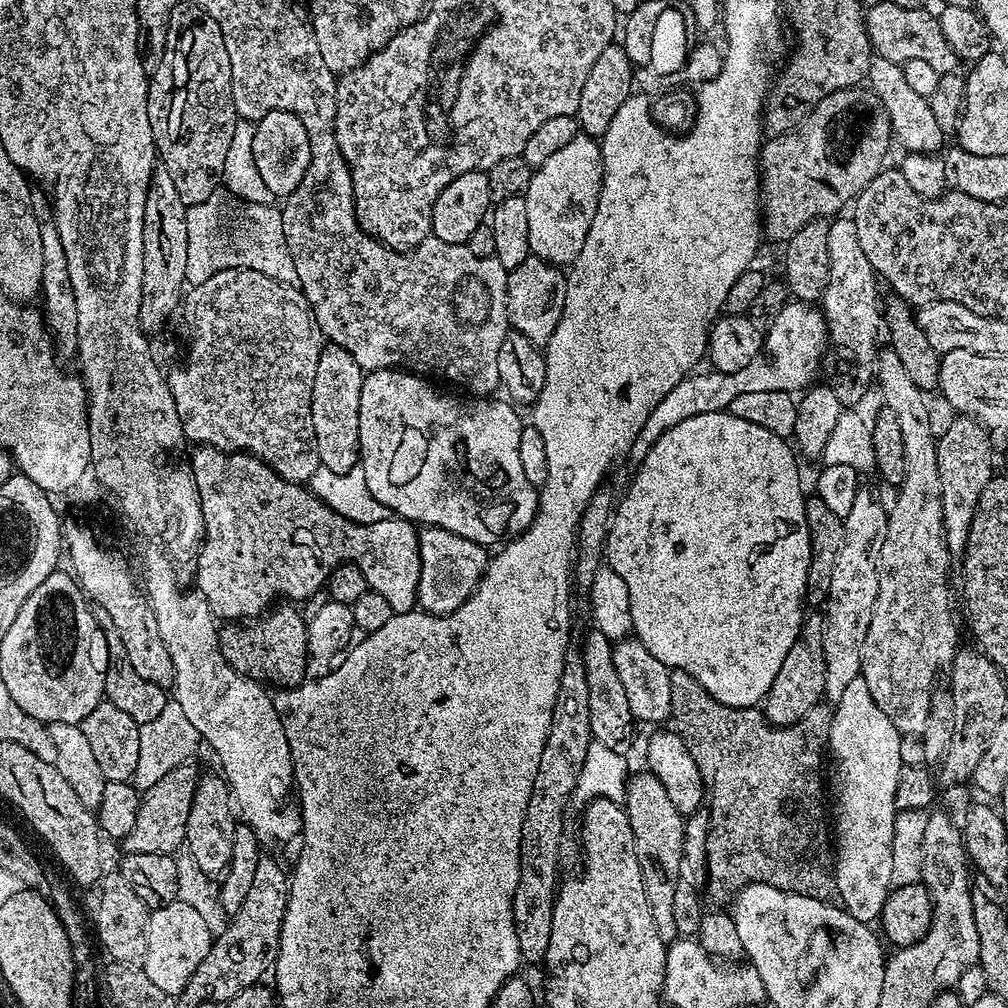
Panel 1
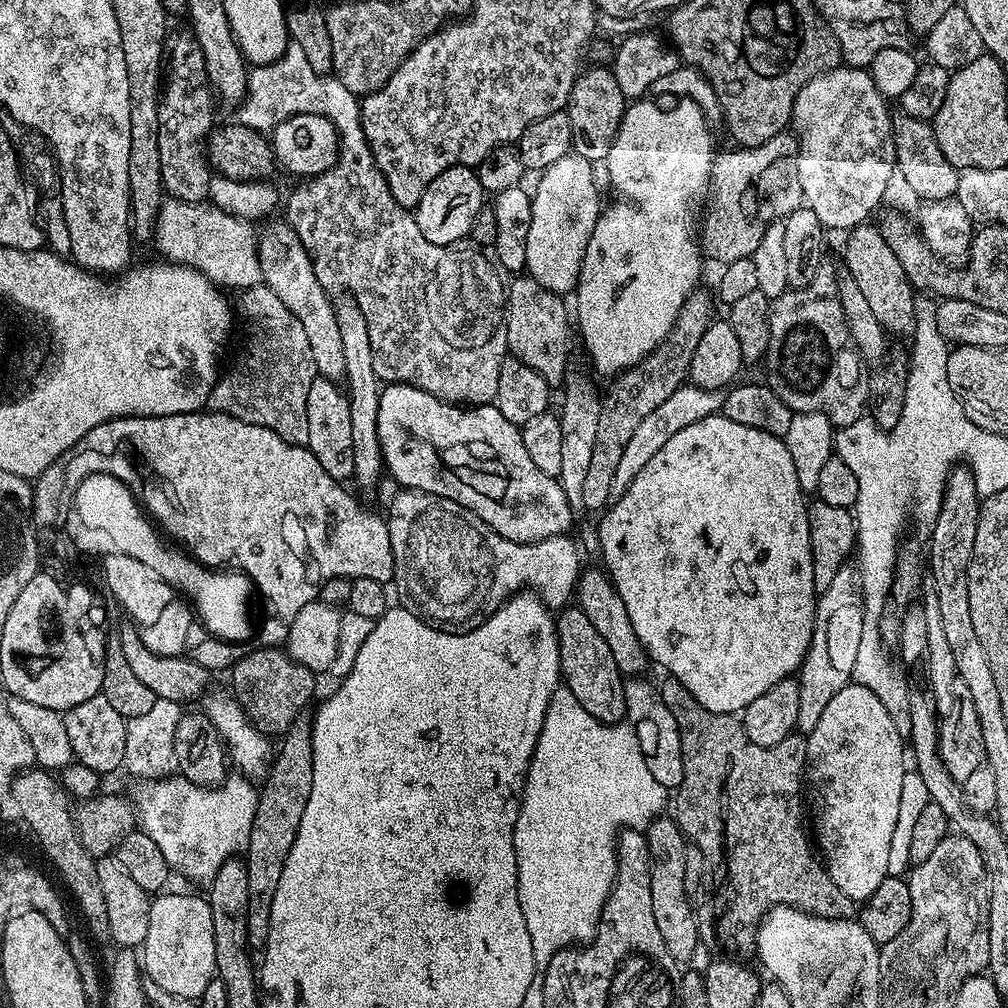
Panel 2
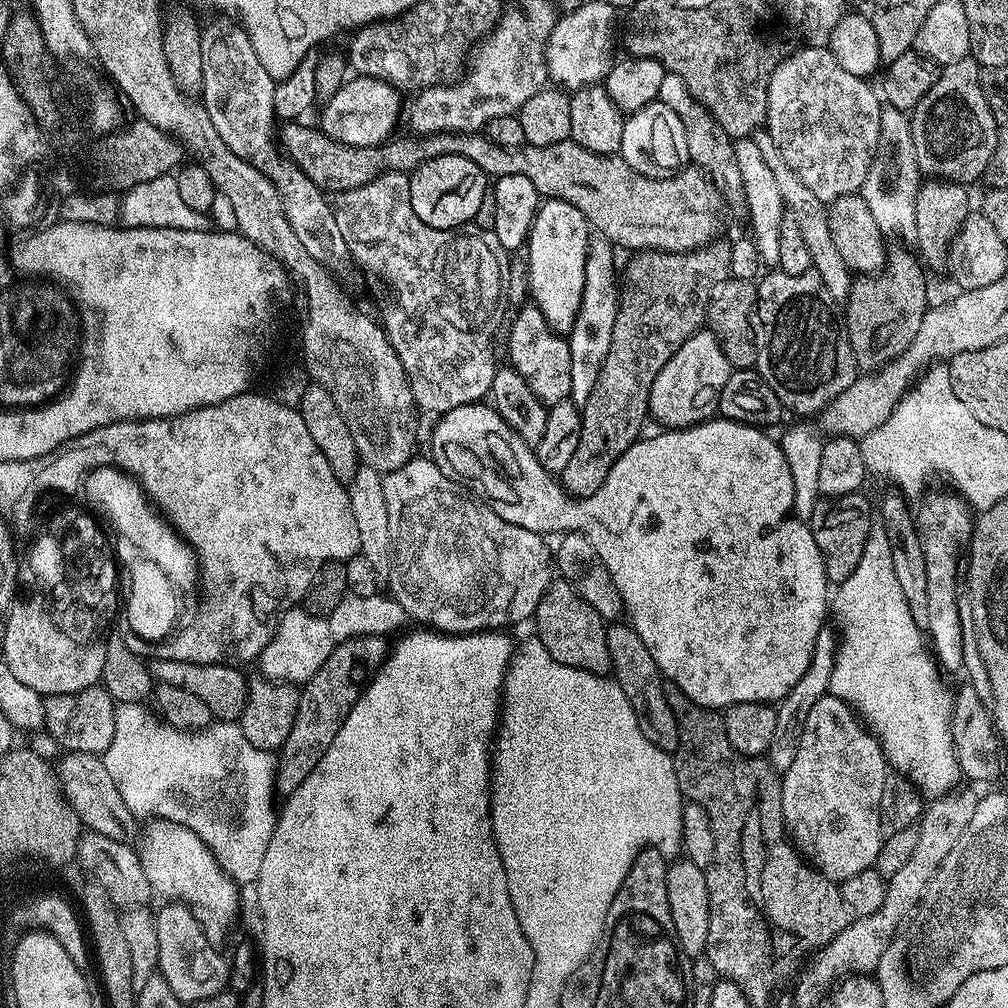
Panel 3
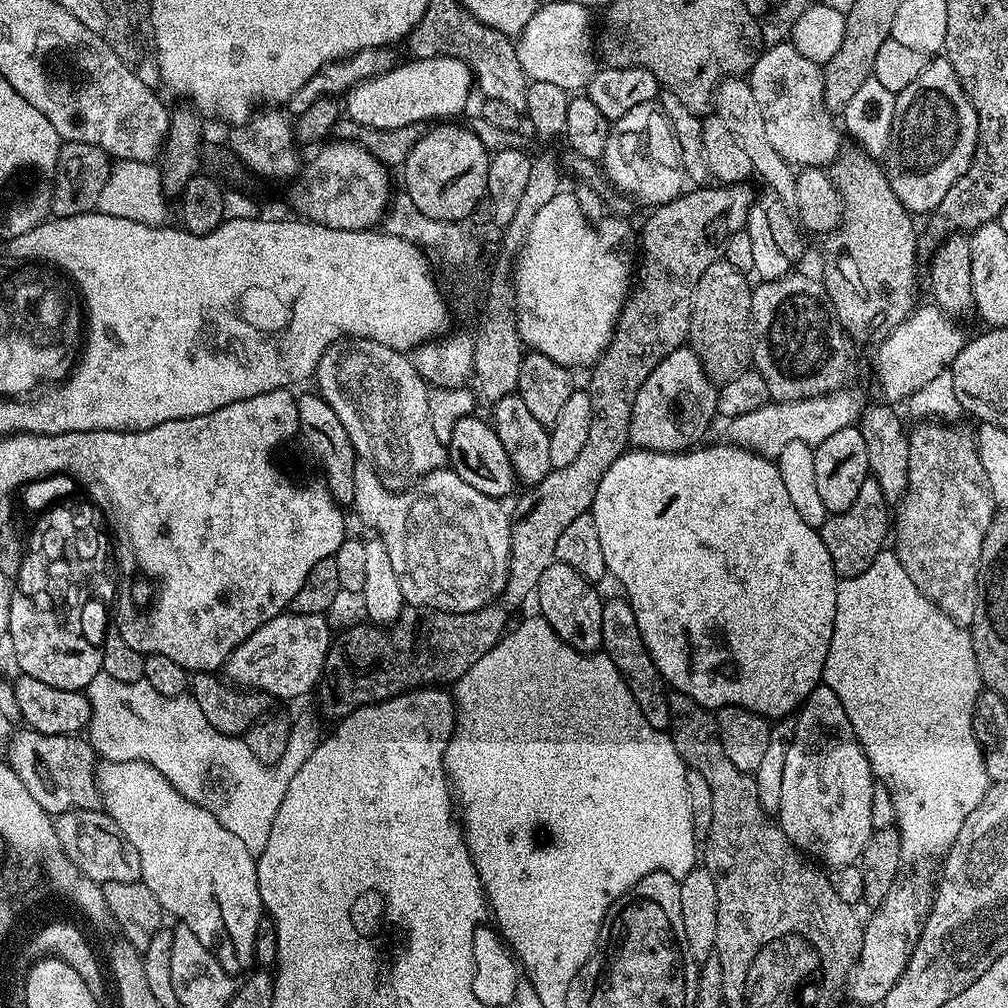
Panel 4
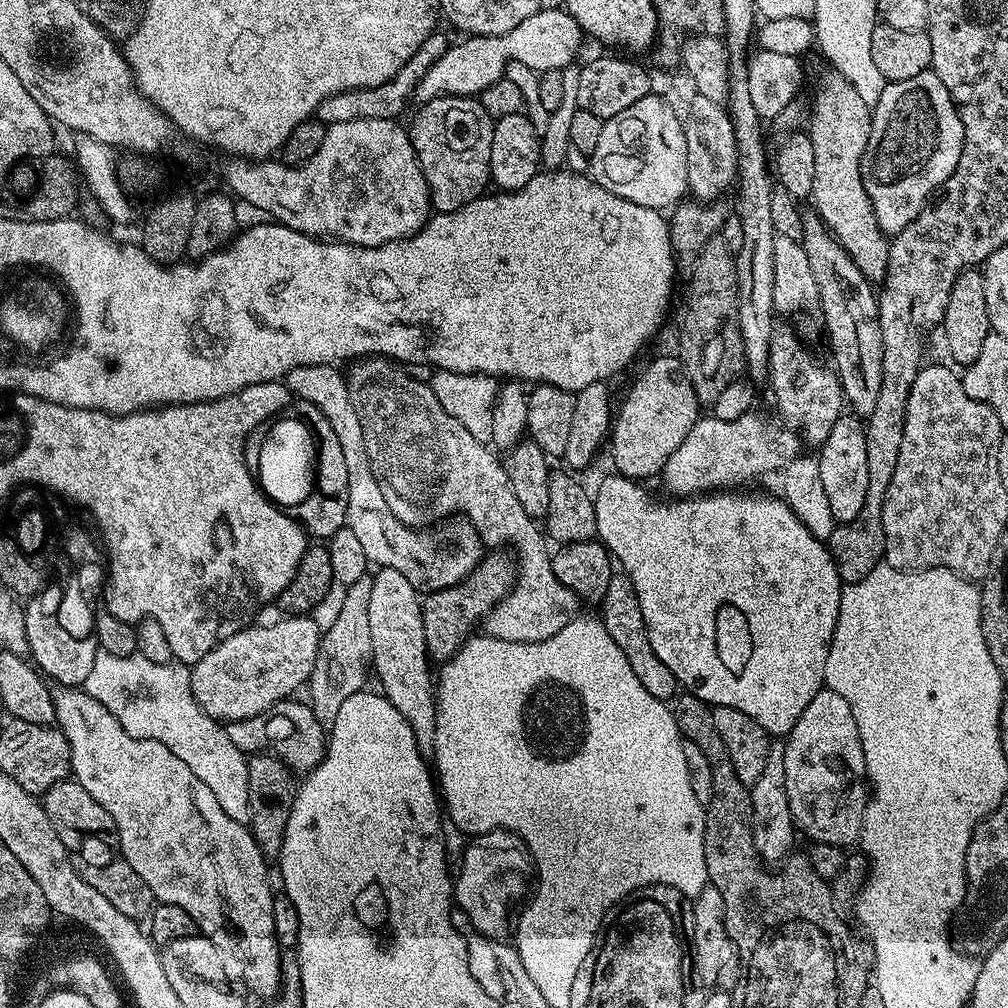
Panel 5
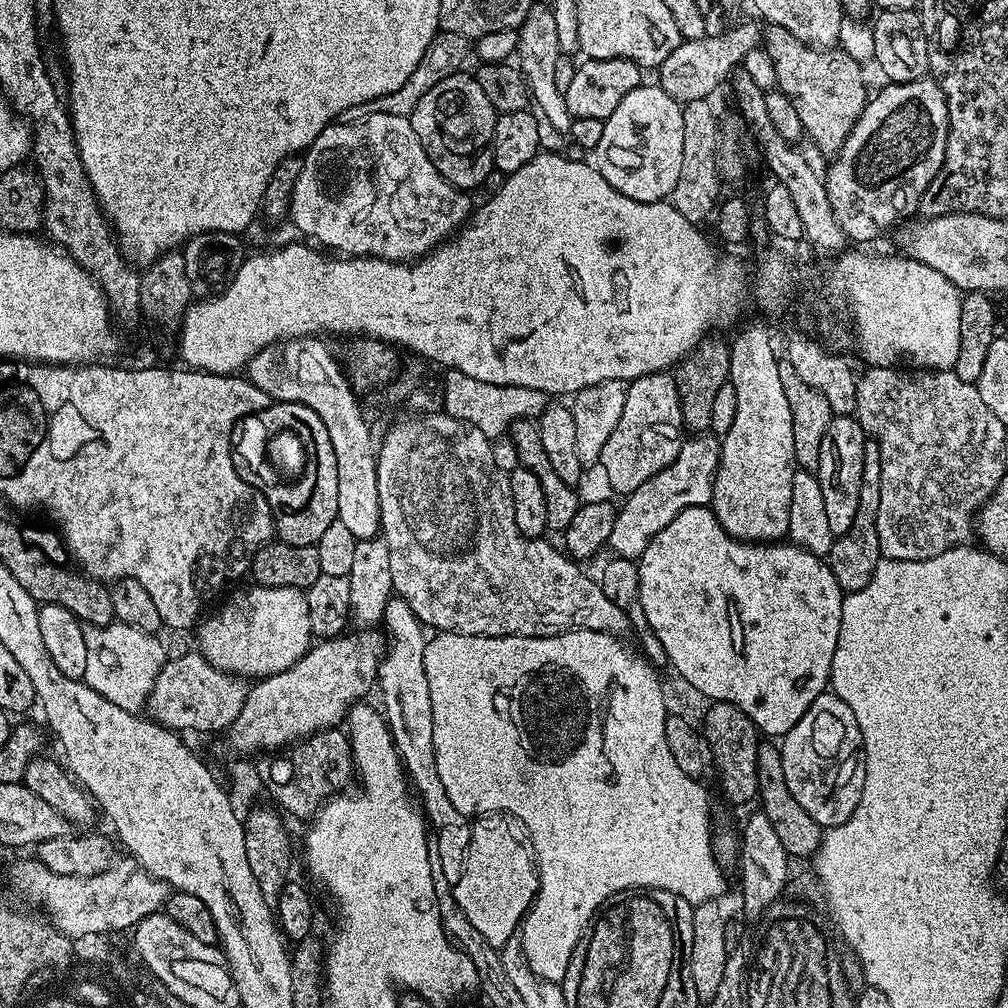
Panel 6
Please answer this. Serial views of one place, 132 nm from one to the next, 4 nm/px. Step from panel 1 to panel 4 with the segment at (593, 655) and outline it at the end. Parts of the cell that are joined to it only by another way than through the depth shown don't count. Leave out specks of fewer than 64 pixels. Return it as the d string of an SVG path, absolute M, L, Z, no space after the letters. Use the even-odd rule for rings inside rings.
M554 562L546 566L542 578L538 578L538 586L534 600L540 603L539 615L558 634L562 642L566 642L574 650L596 654L602 648L602 606L604 600L595 592L593 581L587 580L574 566Z

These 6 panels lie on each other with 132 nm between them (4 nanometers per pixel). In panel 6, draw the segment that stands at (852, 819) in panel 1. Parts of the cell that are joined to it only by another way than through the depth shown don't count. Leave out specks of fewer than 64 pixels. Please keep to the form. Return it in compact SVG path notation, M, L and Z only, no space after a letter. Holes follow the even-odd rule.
M826 690L802 714L802 718L792 729L782 737L779 745L782 765L785 770L786 785L796 802L814 818L814 822L820 824L821 829L827 830L846 822L850 814L858 806L864 789L866 778L866 766L864 765L864 743L862 742L862 730L858 730L858 718L854 718L854 710L842 702L835 692Z

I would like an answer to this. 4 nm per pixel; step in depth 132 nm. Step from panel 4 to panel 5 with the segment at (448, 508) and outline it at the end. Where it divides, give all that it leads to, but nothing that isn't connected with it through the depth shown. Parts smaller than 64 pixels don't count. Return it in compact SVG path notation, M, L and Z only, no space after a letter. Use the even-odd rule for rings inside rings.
M299 364L294 370L290 370L286 377L286 383L288 385L289 393L293 397L310 402L314 406L318 406L318 410L322 410L322 414L326 414L326 422L330 422L330 426L334 426L334 434L338 434L338 442L342 442L342 454L346 454L346 482L348 483L348 519L346 526L350 530L354 530L354 534L358 537L358 543L361 544L362 550L366 550L366 558L373 565L379 566L380 568L389 568L390 570L398 570L398 574L406 574L406 578L416 587L421 593L427 594L430 592L437 592L443 588L455 588L456 585L461 584L464 579L470 575L475 568L478 567L480 561L484 559L486 555L486 545L481 540L476 528L471 524L467 518L452 518L447 522L439 525L440 532L424 532L428 530L417 530L414 528L407 527L398 518L394 518L394 514L390 510L390 506L386 506L386 498L382 498L382 490L378 490L378 482L374 478L374 474L370 470L370 462L368 461L368 455L366 454L366 442L362 438L362 422L358 422L358 410L354 410L354 402L350 398L350 390L348 389L348 382L345 373L339 372L339 367L331 364Z

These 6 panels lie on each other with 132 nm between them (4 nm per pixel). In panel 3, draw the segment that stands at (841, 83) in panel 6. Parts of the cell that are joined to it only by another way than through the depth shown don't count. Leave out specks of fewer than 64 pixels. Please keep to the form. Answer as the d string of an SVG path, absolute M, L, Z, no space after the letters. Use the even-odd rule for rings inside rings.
M893 247L882 271L860 274L853 279L846 301L846 331L852 353L856 356L856 367L861 373L875 372L902 355L906 346L914 342L918 326L922 326L922 318L930 307L930 299L928 286L924 282L925 269L921 261L913 256L904 248Z

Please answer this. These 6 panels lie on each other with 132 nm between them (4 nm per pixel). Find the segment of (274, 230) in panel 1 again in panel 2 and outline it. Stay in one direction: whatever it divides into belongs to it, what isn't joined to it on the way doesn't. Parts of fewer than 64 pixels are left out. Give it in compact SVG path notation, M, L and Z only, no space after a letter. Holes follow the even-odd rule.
M168 198L158 210L154 245L164 255L161 257L198 269L218 286L235 290L254 288L263 281L264 275L260 269L258 232L250 225L247 219L223 212L211 202L191 204Z

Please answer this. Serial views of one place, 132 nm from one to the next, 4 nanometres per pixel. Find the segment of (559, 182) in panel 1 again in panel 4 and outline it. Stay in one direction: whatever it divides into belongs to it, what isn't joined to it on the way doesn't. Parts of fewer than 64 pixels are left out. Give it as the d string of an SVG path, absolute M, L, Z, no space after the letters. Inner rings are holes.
M561 190L535 215L524 248L514 261L515 311L517 330L523 343L531 351L554 358L569 370L587 369L599 360L616 329L634 283L634 240L631 232L620 220L605 219L599 227L588 220L573 193Z

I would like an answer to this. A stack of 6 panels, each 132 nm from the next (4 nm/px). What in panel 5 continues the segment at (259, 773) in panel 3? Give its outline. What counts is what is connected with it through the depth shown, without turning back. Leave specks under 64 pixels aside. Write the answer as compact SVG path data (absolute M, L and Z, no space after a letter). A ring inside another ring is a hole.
M372 576L358 578L358 582L347 585L346 599L342 611L335 620L334 626L322 632L318 646L318 658L314 658L312 677L306 685L307 703L312 706L312 713L320 723L328 726L338 714L342 702L350 694L365 687L364 679L370 676L372 647L370 646L370 586ZM100 650L90 669L90 678L86 678L82 687L118 718L126 734L162 742L170 754L182 758L190 771L210 786L218 806L222 806L230 818L240 824L248 823L250 794L245 753L240 753L241 745L228 737L223 723L213 720L200 709L192 693L192 673L185 665L179 662L159 664L139 654L119 656Z

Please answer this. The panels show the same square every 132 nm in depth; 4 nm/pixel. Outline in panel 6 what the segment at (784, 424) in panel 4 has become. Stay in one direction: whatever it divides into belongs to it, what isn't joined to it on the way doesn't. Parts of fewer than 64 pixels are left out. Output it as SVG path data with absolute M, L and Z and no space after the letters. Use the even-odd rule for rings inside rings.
M696 434L685 439L684 445L678 450L678 458L666 466L654 478L649 478L647 482L642 482L638 490L627 493L623 497L624 505L619 505L614 522L614 530L610 530L608 548L617 557L626 560L636 560L644 553L646 546L682 510L691 508L702 508L712 503L712 491L716 482L716 471L720 465L720 440L712 434Z

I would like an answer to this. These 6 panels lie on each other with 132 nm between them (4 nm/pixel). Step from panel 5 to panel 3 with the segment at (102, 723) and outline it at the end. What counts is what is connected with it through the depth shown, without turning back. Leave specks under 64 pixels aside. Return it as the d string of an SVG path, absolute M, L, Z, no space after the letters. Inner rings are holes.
M149 819L143 825L142 835L138 840L138 851L142 870L150 882L153 893L160 892L172 902L188 905L200 921L202 930L210 943L220 946L227 938L236 915L240 912L241 889L220 868L214 854L186 826L169 824L166 820Z

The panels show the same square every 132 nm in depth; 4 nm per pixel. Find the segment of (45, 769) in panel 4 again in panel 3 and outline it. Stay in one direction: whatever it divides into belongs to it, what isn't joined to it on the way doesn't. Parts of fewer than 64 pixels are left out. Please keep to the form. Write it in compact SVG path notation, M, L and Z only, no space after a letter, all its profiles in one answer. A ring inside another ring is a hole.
M64 752L58 760L58 775L65 800L76 811L81 825L87 831L106 834L106 838L114 838L114 842L123 844L132 844L137 839L138 818L130 806L126 806L122 794L118 794L118 786L114 786L114 778L110 778L100 756L85 752Z

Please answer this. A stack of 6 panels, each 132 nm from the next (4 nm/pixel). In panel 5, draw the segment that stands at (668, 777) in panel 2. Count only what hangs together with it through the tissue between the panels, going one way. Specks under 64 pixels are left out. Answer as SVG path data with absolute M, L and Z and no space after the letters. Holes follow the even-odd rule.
M613 574L598 611L599 619L603 620L610 638L618 642L618 650L622 650L622 654L626 654L626 659L630 661L638 682L642 682L642 686L646 686L654 698L671 701L677 695L678 685L674 674L670 674L670 669L666 667L666 662L662 662L662 658L654 654L654 646L650 646L646 622L642 618L642 606L638 606L638 594L634 594L634 582L630 582L630 578L623 574Z

